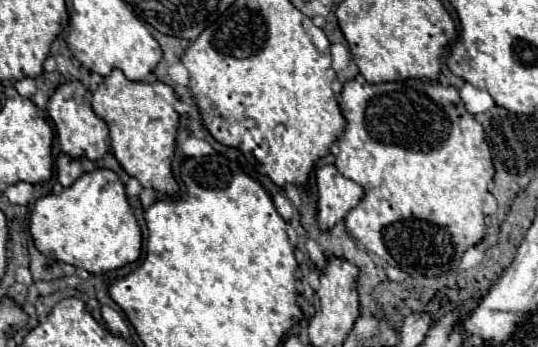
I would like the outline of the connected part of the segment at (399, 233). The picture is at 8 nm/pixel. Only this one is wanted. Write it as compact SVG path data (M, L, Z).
M356 77L352 81L344 83L342 89L342 99L340 99L340 109L346 117L346 131L338 141L340 153L336 157L336 169L352 179L354 183L358 183L364 189L364 197L362 201L346 215L344 225L346 231L352 239L360 241L364 245L364 249L372 255L376 255L378 259L382 259L384 263L398 267L402 271L406 271L408 275L424 275L424 277L436 277L442 275L446 271L454 271L464 255L464 251L476 243L480 243L486 235L486 223L484 223L484 197L488 195L488 183L494 177L494 165L492 165L492 157L490 157L490 147L486 143L484 137L484 129L482 125L464 109L464 103L460 99L460 93L456 87L444 87L442 83L432 83L426 79L408 79L402 83L380 83L380 85L372 85L366 83L364 77Z

